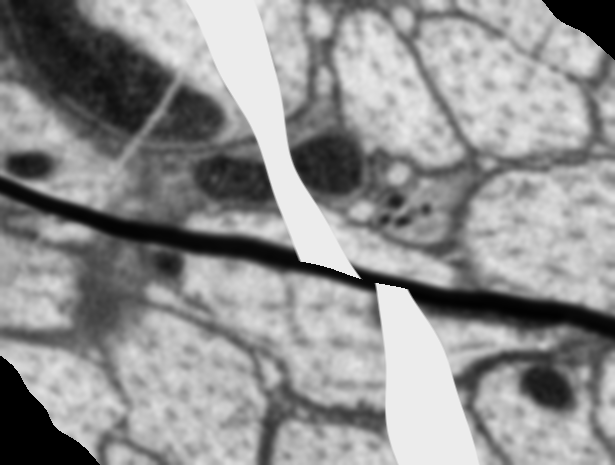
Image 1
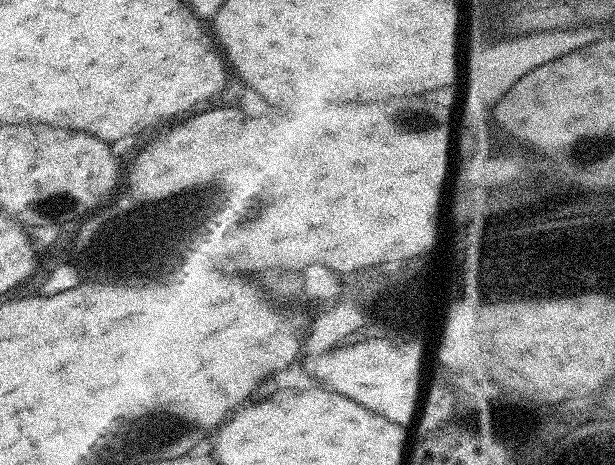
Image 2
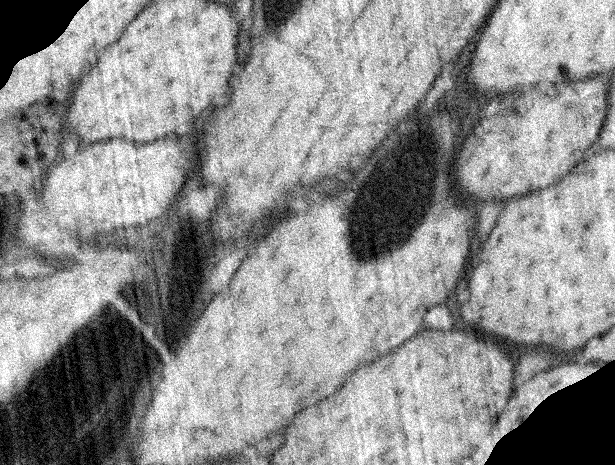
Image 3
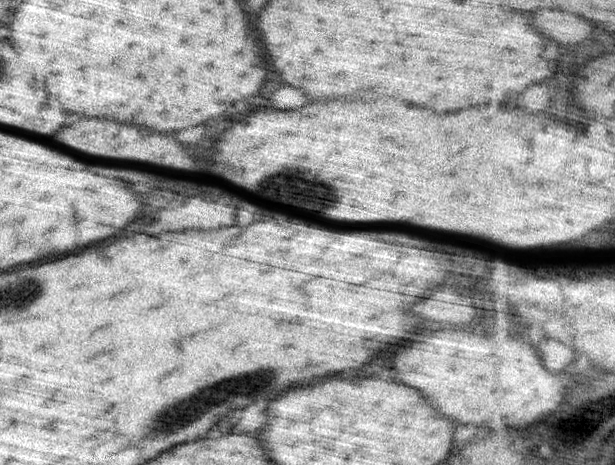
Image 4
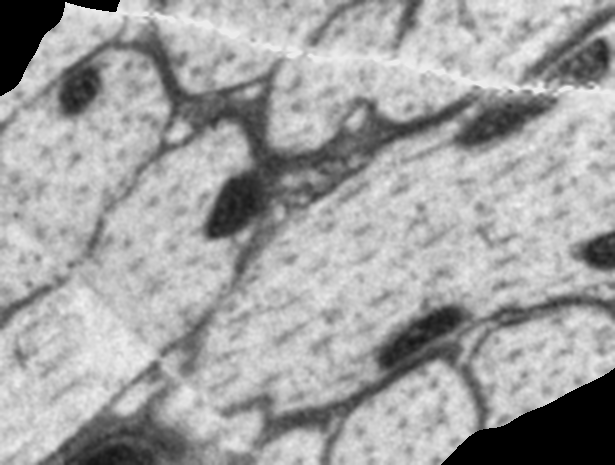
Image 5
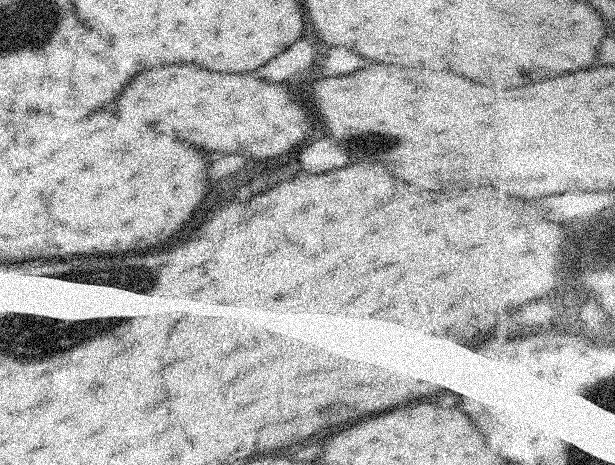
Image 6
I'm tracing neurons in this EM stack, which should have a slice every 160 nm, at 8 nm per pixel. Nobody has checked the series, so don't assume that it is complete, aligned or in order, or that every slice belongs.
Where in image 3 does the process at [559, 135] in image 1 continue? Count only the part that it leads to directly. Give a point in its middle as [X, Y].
[176, 55]

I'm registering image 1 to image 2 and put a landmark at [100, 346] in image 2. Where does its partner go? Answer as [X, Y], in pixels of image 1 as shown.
[569, 282]

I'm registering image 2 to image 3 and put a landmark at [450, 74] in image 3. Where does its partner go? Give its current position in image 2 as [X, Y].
[97, 269]

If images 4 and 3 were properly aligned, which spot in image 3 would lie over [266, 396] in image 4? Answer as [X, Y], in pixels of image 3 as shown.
[224, 68]

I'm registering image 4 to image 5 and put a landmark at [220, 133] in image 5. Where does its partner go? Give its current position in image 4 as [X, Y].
[289, 126]

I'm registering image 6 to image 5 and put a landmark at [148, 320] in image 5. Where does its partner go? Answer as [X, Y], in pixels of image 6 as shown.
[481, 168]

